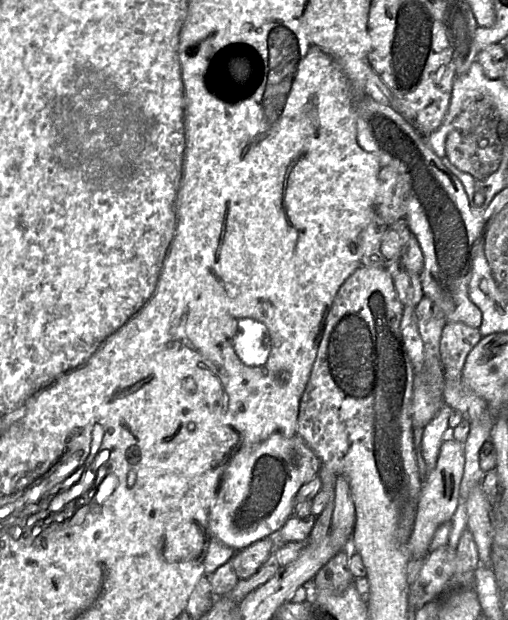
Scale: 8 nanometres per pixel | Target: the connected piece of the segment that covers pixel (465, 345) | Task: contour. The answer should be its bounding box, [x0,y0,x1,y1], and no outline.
[440,322,480,380]

